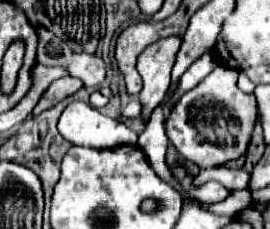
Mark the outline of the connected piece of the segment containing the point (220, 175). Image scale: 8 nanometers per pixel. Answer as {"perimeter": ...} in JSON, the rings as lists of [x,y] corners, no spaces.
{"perimeter":[[[211,168],[200,172],[193,180],[195,186],[204,184],[209,180],[221,180],[231,192],[245,190],[249,182],[249,174],[244,174],[243,169]]]}

